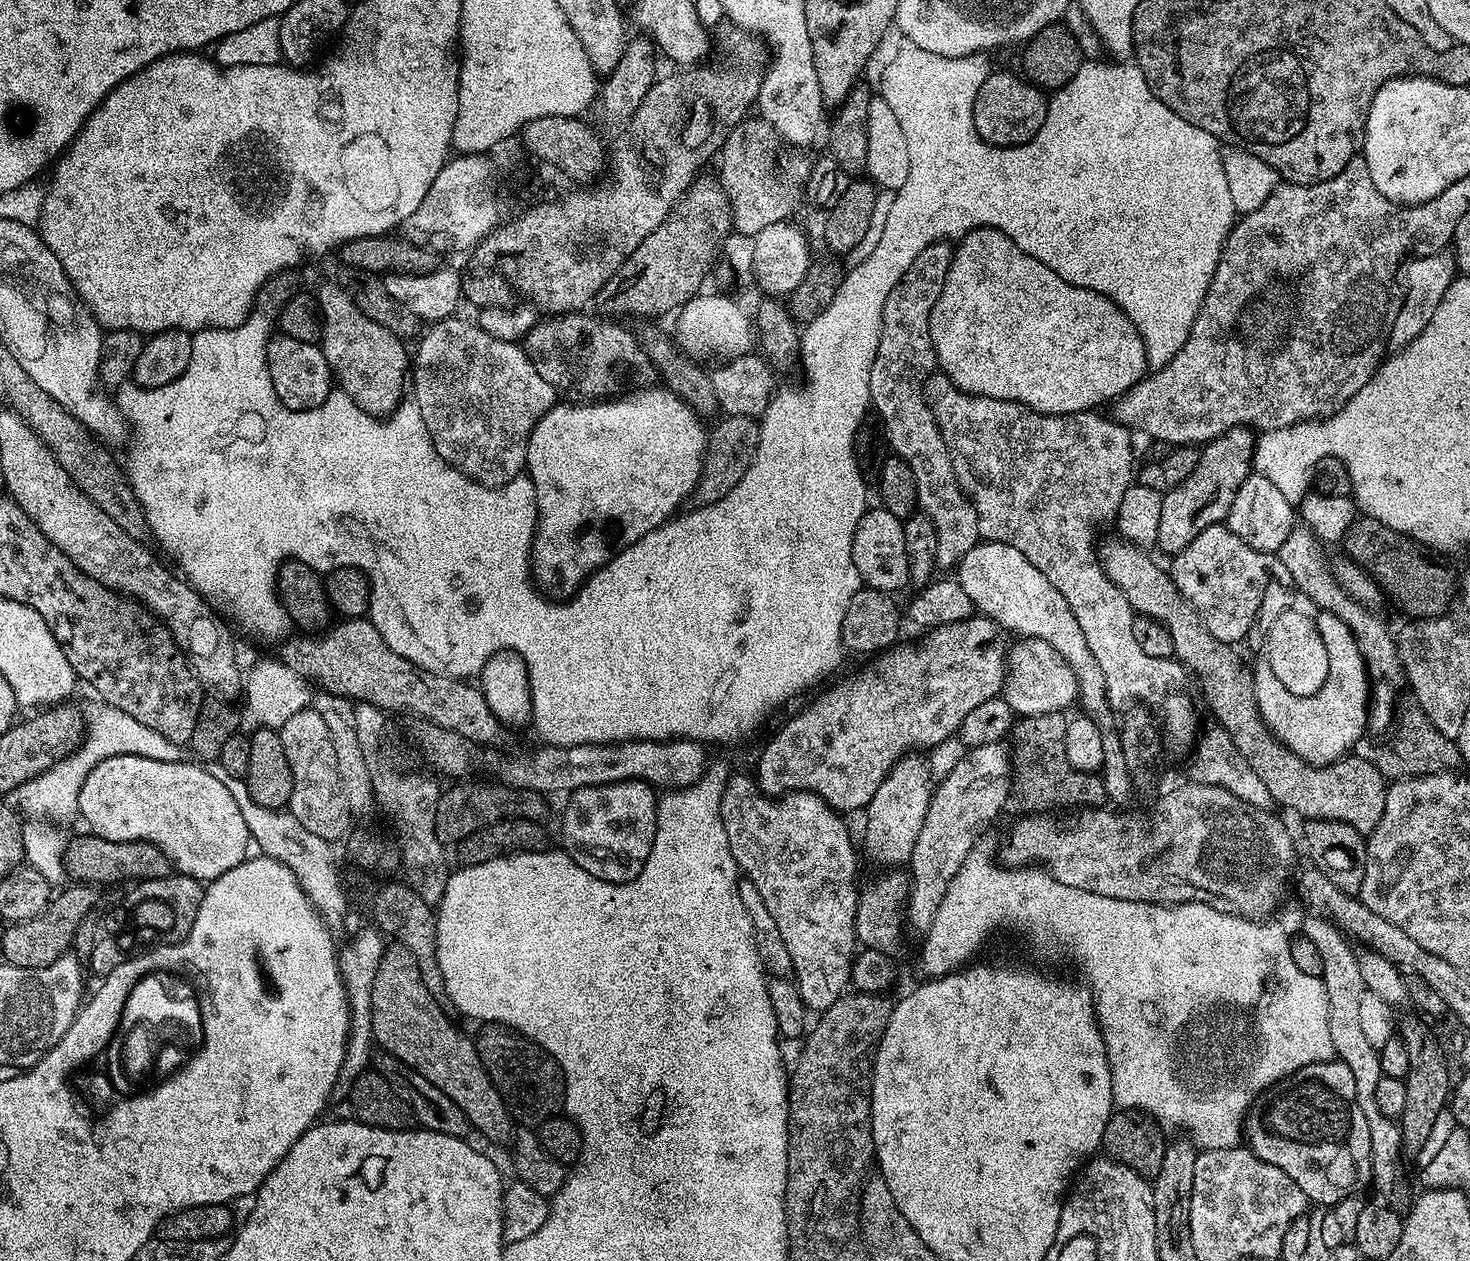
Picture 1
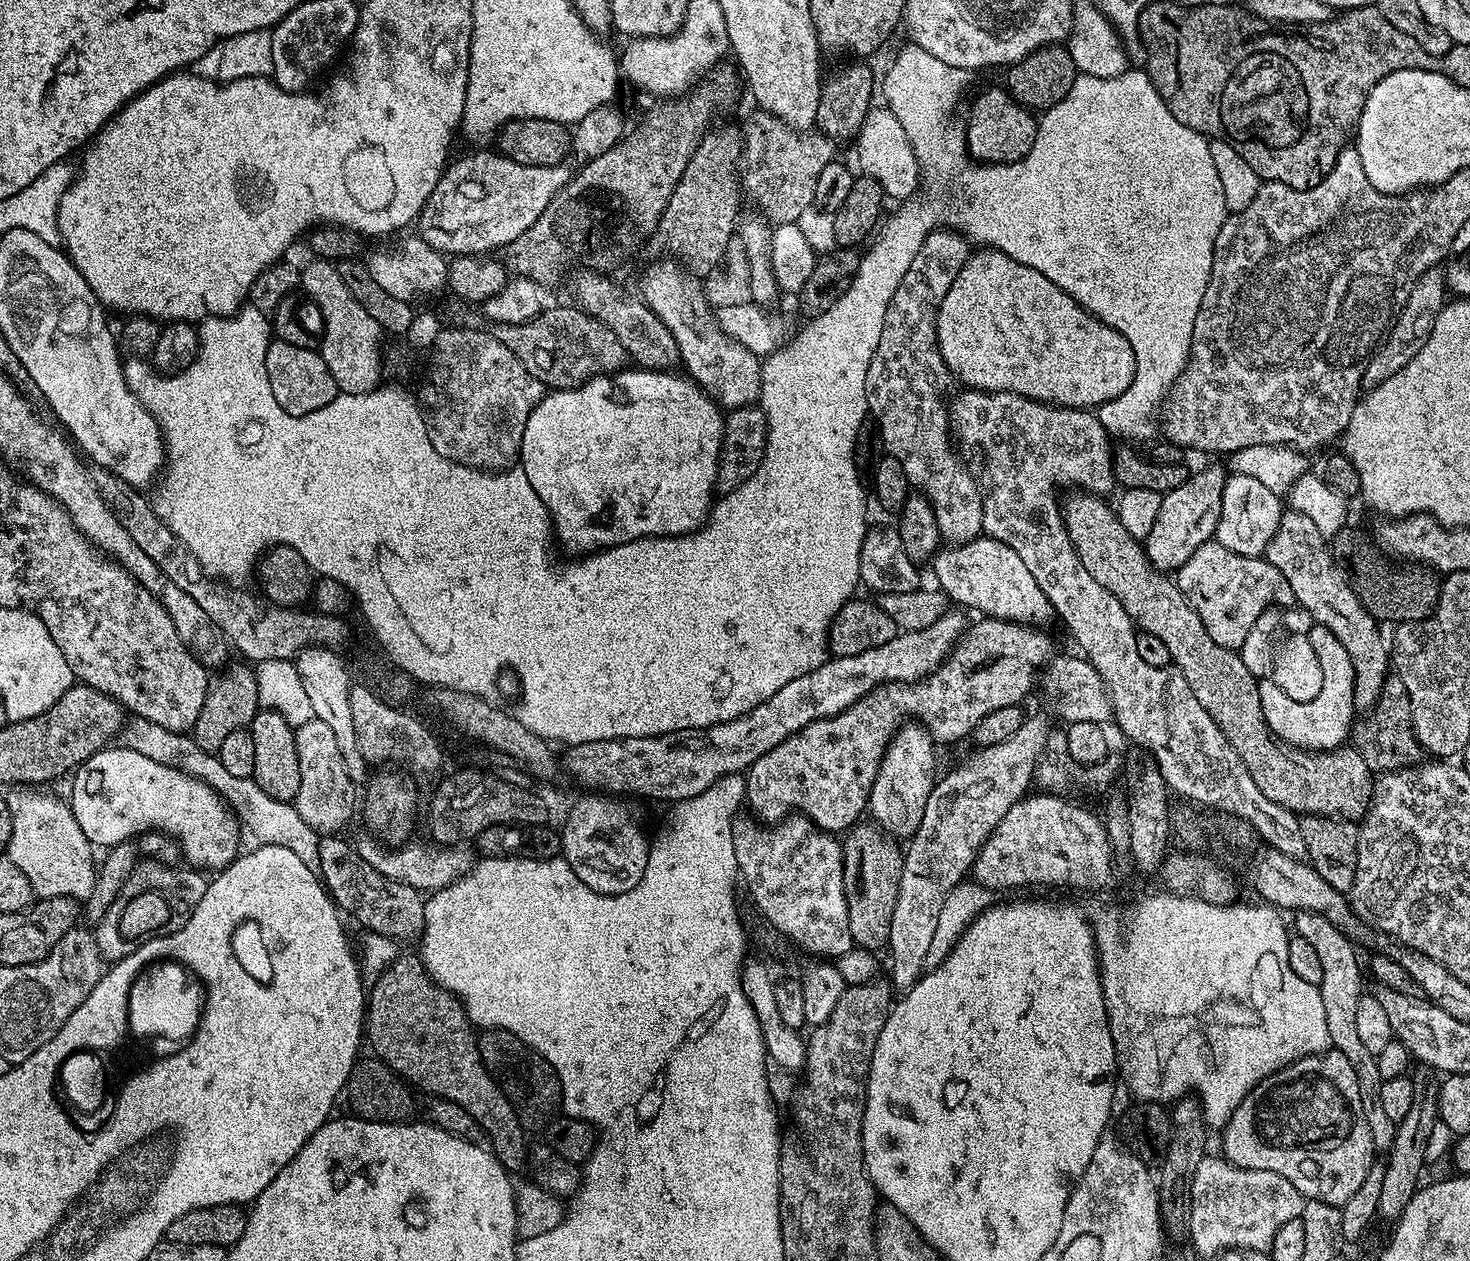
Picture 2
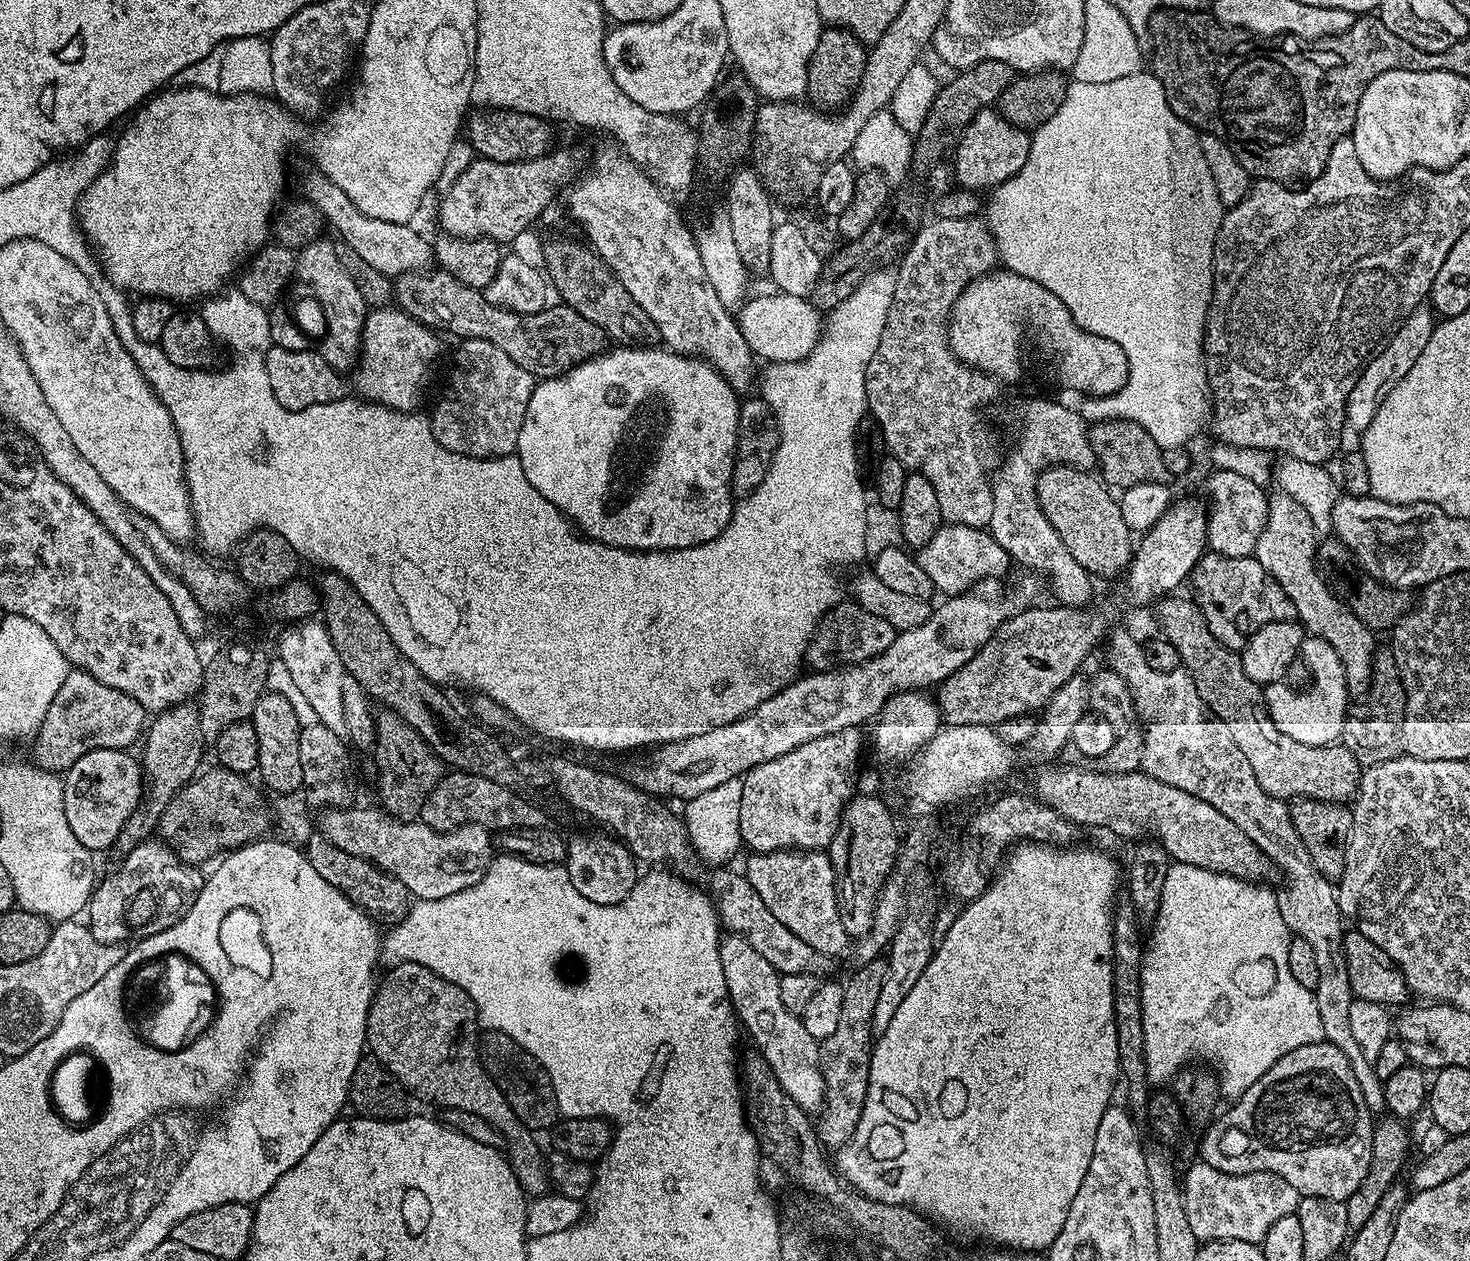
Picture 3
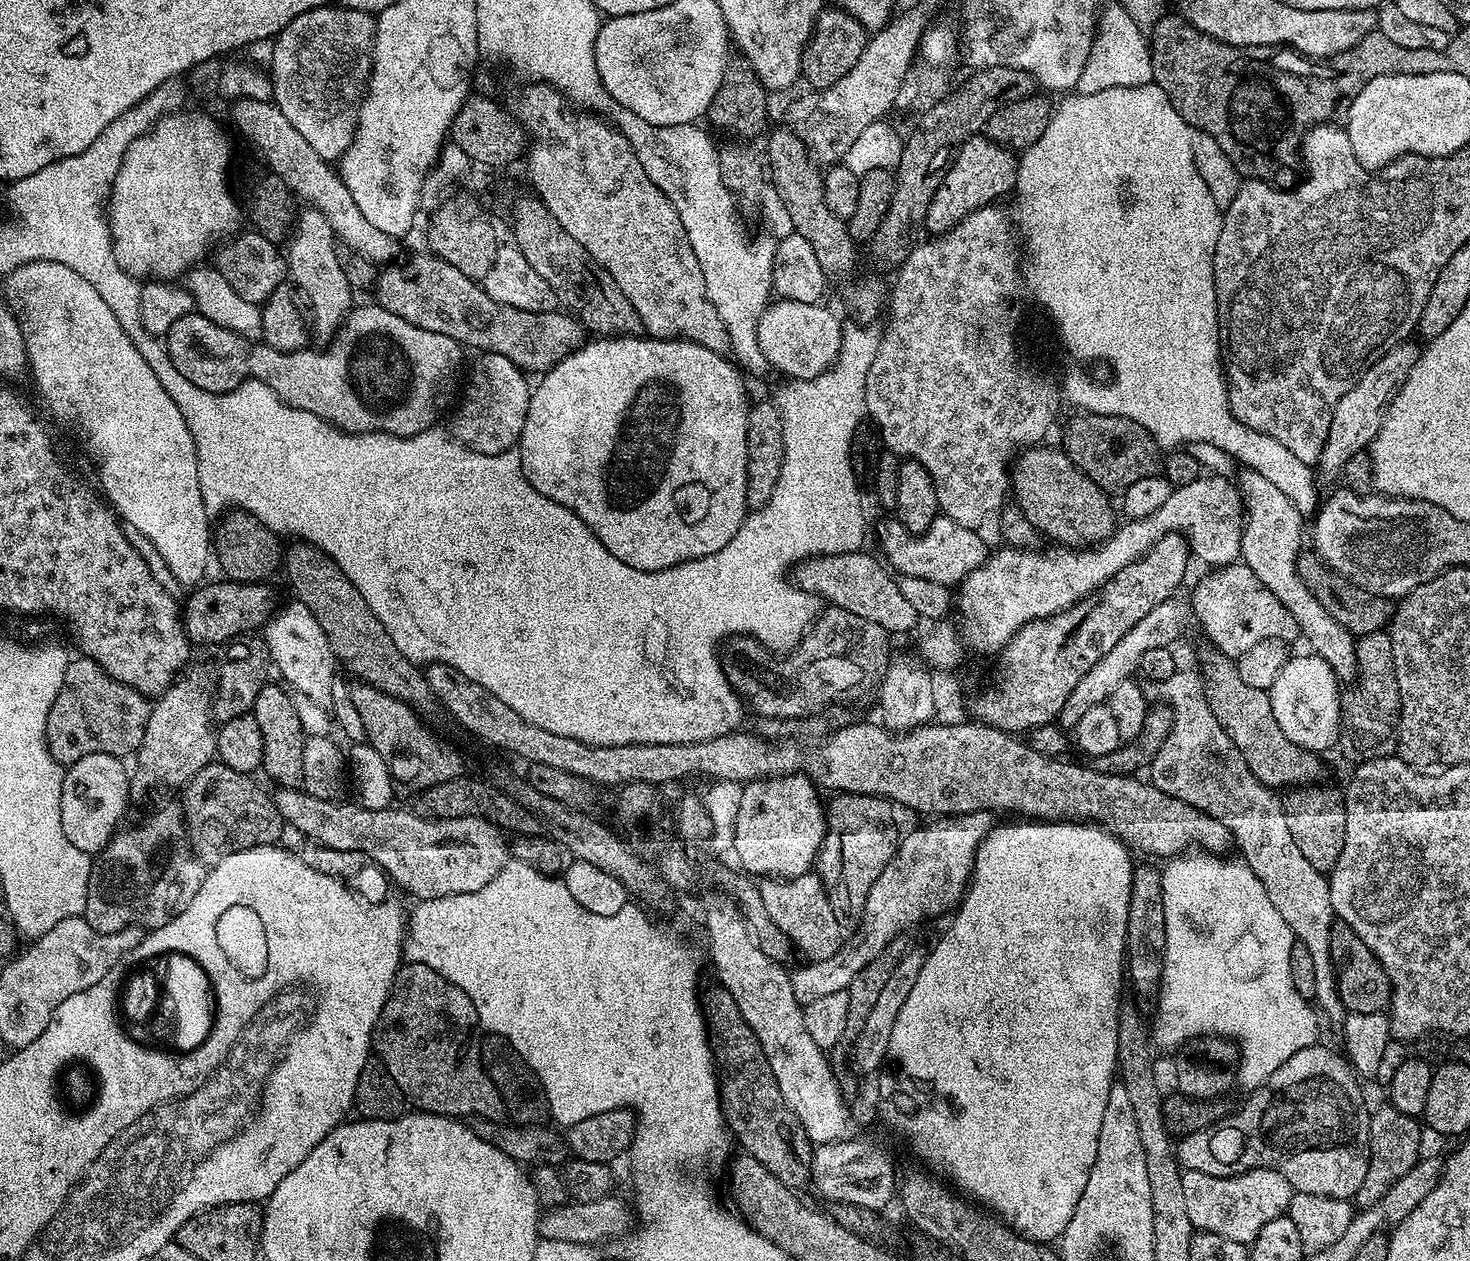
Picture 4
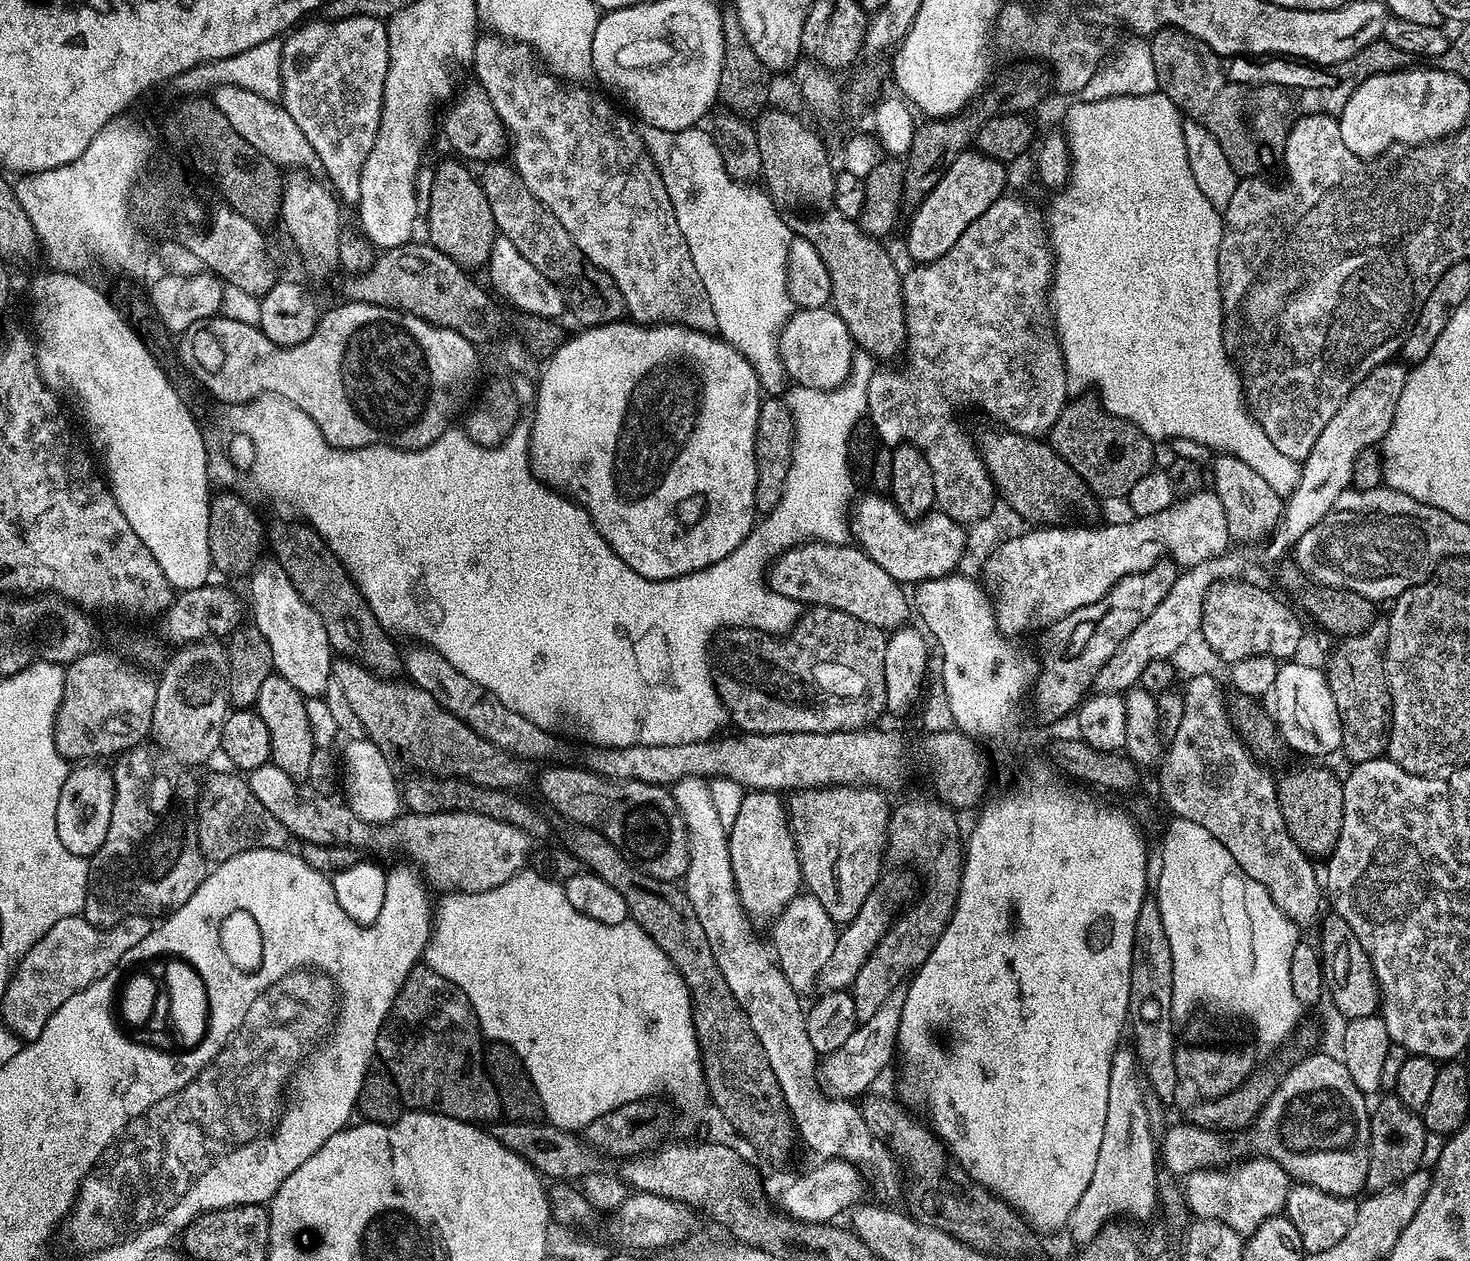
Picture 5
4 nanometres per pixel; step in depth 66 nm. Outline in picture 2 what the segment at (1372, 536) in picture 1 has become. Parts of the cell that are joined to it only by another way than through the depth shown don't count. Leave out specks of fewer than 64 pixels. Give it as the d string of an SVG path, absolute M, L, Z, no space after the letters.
M1346 526L1337 536L1331 537L1332 559L1346 571L1347 579L1358 594L1362 606L1377 622L1392 620L1393 625L1409 620L1421 620L1429 616L1440 597L1441 581L1437 573L1420 566L1396 566L1391 568L1371 539L1360 540L1360 532L1353 526Z

